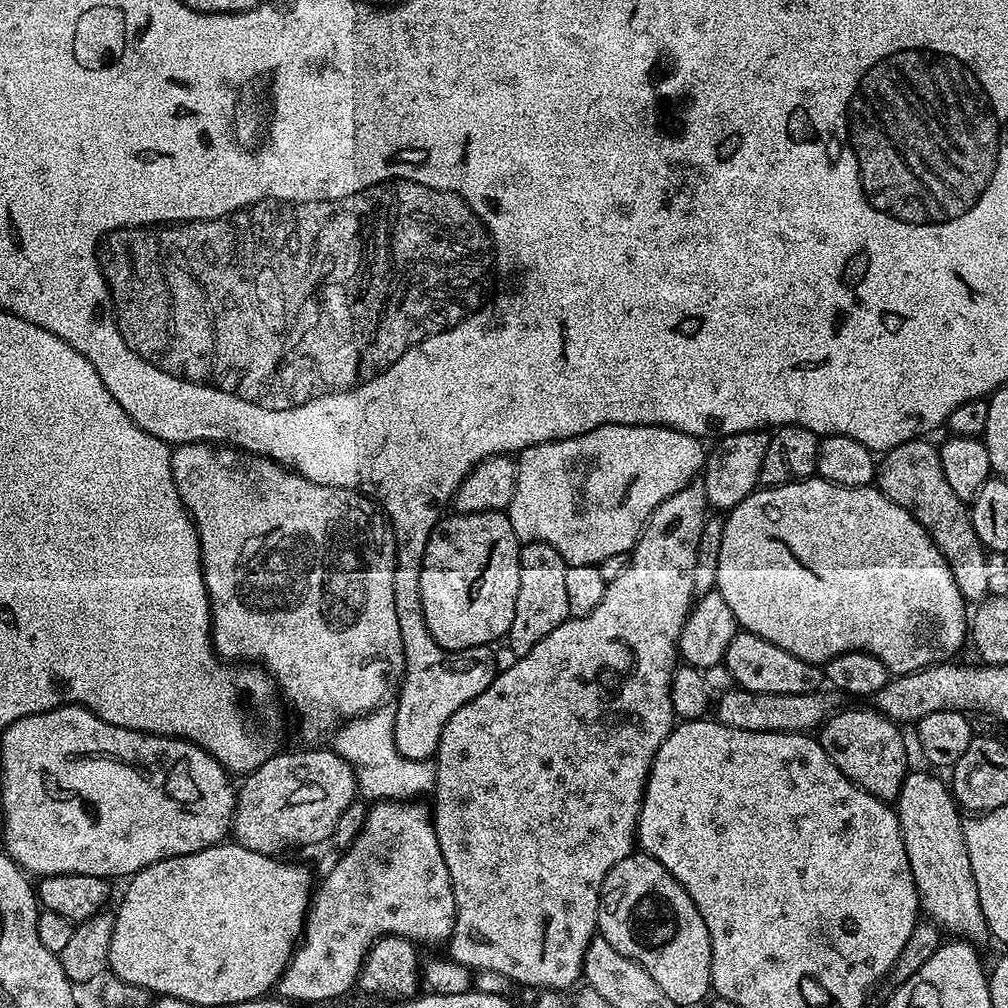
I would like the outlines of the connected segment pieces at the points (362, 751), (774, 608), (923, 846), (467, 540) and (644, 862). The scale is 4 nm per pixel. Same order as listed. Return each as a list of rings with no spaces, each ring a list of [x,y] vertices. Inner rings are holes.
[[[381,706],[365,716],[341,723],[334,733],[334,750],[356,772],[359,795],[368,802],[381,800],[415,801],[436,787],[436,766],[432,760],[407,760],[394,746],[394,711]]]
[[[809,478],[793,480],[790,484],[764,486],[751,492],[727,513],[724,521],[722,551],[718,554],[716,591],[722,594],[722,598],[726,598],[730,614],[734,614],[737,625],[743,631],[758,638],[766,638],[766,642],[774,642],[774,646],[782,646],[782,650],[794,654],[794,658],[802,658],[806,662],[821,666],[847,652],[865,652],[878,658],[878,662],[882,662],[882,666],[886,666],[889,673],[905,676],[929,668],[931,664],[951,661],[955,657],[952,655],[966,644],[970,636],[970,612],[969,609],[964,609],[966,601],[958,590],[958,582],[954,582],[954,574],[950,574],[946,558],[942,558],[938,546],[934,546],[926,529],[905,508],[894,503],[876,486],[851,488],[838,486],[829,480]]]
[[[909,771],[900,795],[894,801],[910,874],[914,874],[920,906],[927,919],[939,925],[949,937],[980,942],[983,936],[989,935],[988,923],[978,902],[978,886],[970,870],[970,854],[966,854],[962,812],[951,787],[945,781],[943,784],[935,771],[927,771]]]
[[[500,510],[494,512],[461,512],[459,514],[445,515],[440,523],[432,529],[430,538],[426,542],[426,550],[422,558],[422,610],[426,618],[426,626],[438,642],[438,646],[457,652],[463,648],[474,646],[495,645],[495,640],[503,641],[510,630],[510,622],[514,622],[514,602],[518,602],[518,570],[520,569],[521,539],[514,534],[514,526],[510,526],[510,518]]]
[[[633,854],[622,858],[604,879],[598,902],[596,926],[599,935],[626,954],[666,994],[681,1006],[696,1004],[712,987],[712,951],[710,934],[698,906],[686,890],[672,877],[670,870],[654,858]]]

